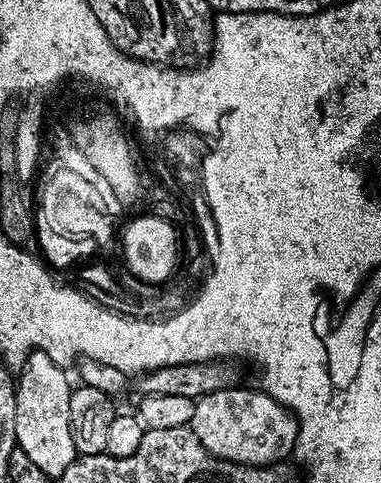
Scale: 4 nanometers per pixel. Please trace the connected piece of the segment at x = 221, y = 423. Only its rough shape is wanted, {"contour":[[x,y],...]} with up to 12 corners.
{"contour":[[261,390],[194,401],[189,428],[217,460],[272,464],[298,420]]}

